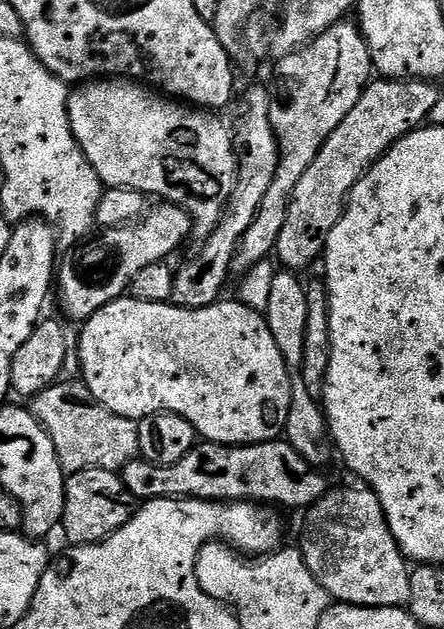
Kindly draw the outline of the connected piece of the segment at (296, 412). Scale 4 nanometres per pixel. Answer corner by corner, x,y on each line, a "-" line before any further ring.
281,269
274,276
274,285
270,287
270,304
262,311
266,324
270,328
270,336
274,336
274,344
282,352
286,364
287,375
291,382
290,413
287,416
284,433
285,441
314,468
322,468
334,454
327,419
323,407
310,395
306,382
302,377
302,356
305,354
306,319
310,312
308,307
308,286
300,283
299,273

